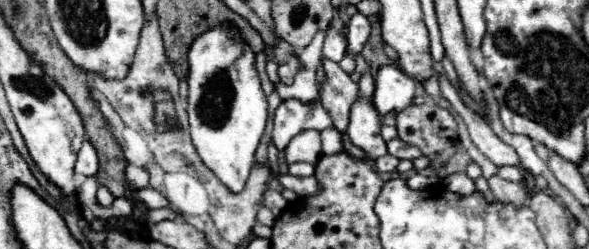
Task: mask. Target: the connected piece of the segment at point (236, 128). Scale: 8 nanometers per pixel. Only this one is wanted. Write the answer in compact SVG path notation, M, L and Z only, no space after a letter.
M216 25L198 35L188 51L188 121L194 147L204 165L234 193L244 189L244 183L254 165L254 153L268 121L268 101L256 71L256 53L242 39L234 25Z

